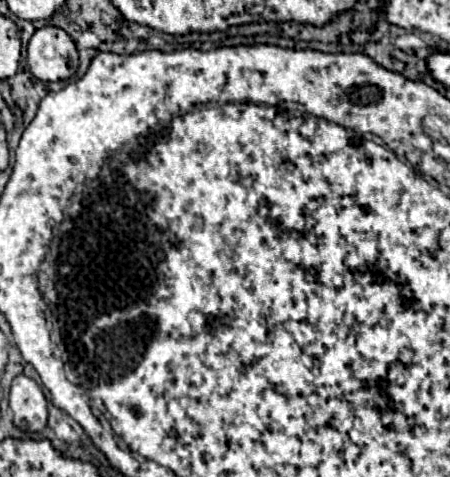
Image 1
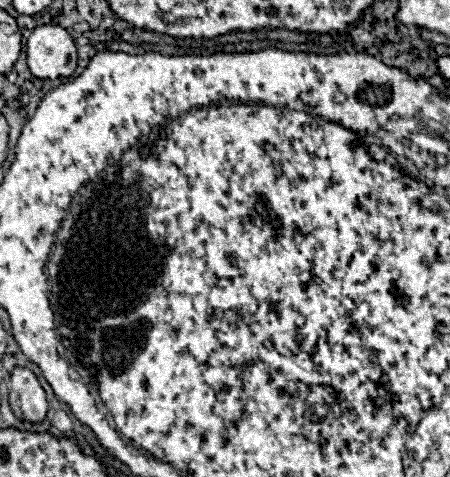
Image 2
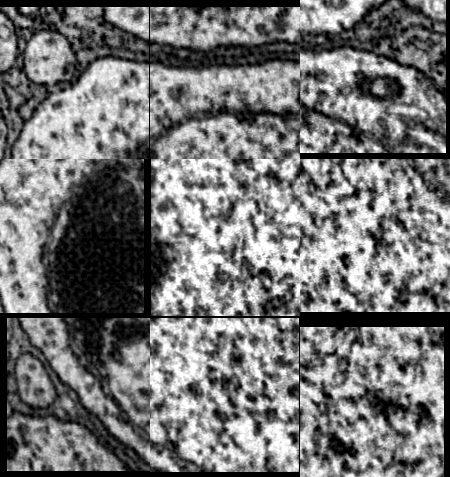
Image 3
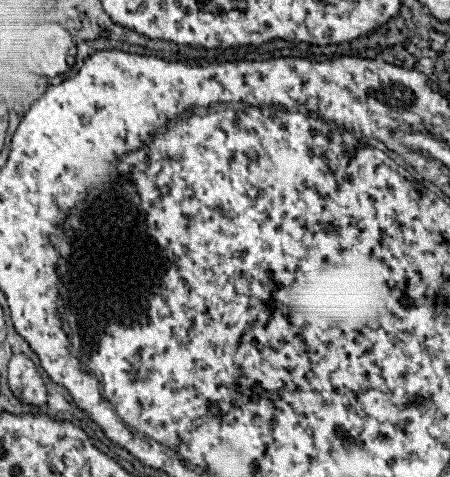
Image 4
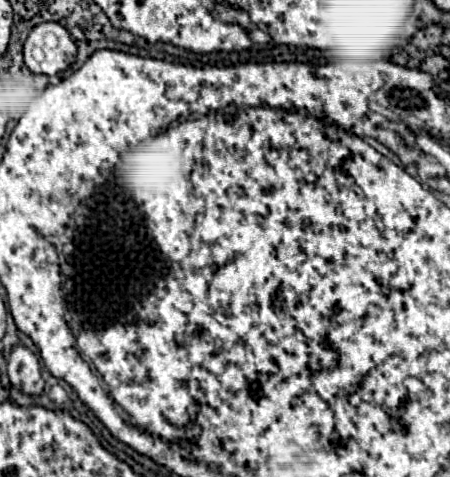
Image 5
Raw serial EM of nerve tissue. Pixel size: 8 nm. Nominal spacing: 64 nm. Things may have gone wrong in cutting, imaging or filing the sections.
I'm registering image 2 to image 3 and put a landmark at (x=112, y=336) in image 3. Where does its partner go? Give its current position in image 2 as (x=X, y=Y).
(x=106, y=343)

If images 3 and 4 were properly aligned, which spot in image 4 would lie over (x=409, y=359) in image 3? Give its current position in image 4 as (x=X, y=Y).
(x=416, y=351)

